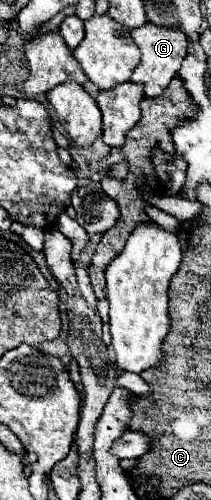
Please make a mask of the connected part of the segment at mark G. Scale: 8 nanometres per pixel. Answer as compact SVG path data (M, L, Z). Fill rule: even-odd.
M145 23L143 27L137 27L131 31L131 37L135 39L137 47L141 49L141 63L135 67L131 81L145 85L145 95L155 97L163 93L163 89L169 85L173 77L177 77L177 71L181 69L181 63L187 55L187 39L183 29L179 27L159 27L153 23Z

